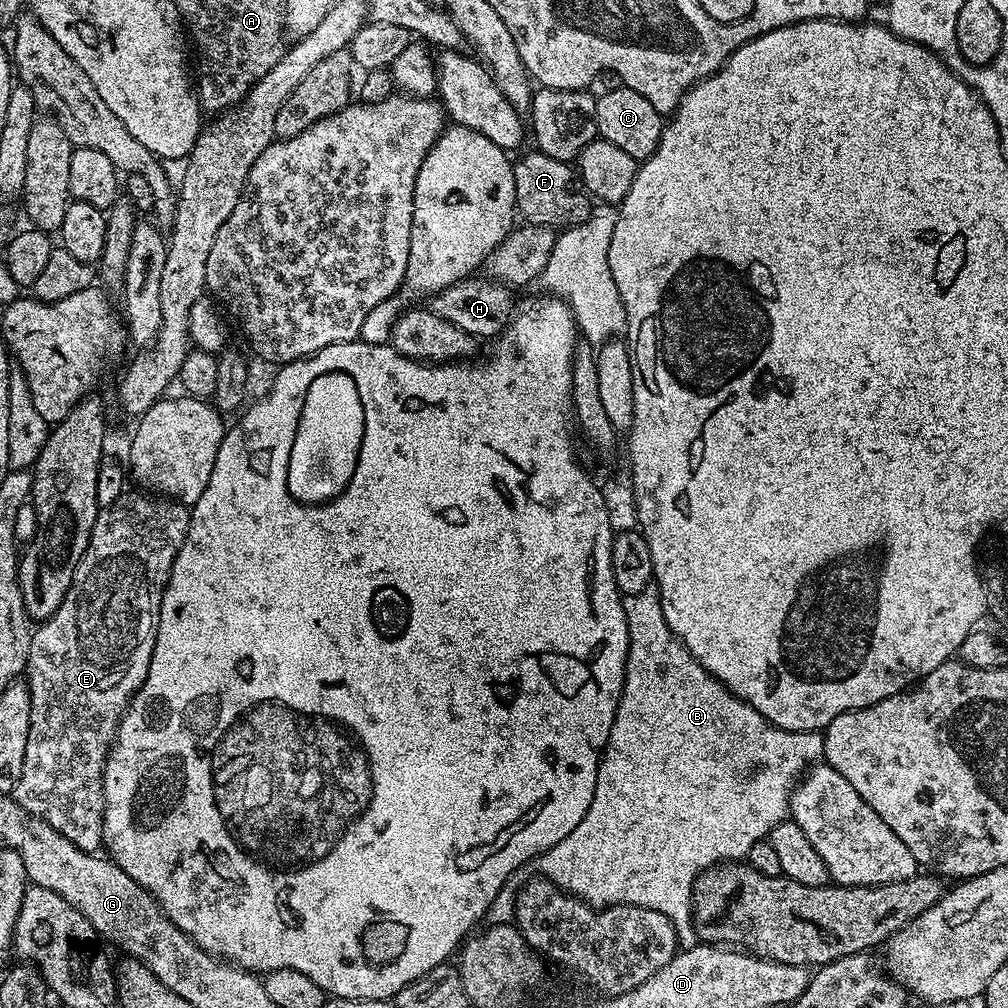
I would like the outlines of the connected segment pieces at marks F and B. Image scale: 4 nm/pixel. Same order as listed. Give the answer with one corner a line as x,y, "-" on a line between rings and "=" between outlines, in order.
531,150
512,165
514,190
516,191
516,211
530,224
540,224
544,228
563,230
583,223
592,213
593,201
583,191
572,189
574,172
565,161
550,158
538,150
=
655,582
646,586
646,590
638,590
638,594
623,597
626,626
628,627
628,657
624,671
622,698
618,702
618,710
614,714
614,726
610,726
610,738
604,751
600,754
600,765
596,771
594,798
590,802
590,810
586,810
586,818
562,838
553,848
541,852
535,857
534,865
541,877
559,886
563,892
576,896
585,904
599,910
615,904
642,906
646,910
658,910
670,918
676,928
676,939
681,949
693,948
698,942
696,926
692,923
692,888
696,878
708,868
715,868
721,862
740,862
748,855
755,843
765,839
783,820
789,819
792,802
792,789
805,775
806,769
817,763
824,754
824,738
819,731
791,732
769,724
754,706
740,700
728,689
723,682
716,680
703,668
686,650
684,643
679,640
666,626
666,618
662,614
660,595

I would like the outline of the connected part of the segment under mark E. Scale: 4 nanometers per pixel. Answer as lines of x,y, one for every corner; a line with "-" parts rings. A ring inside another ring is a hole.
125,491
124,495
119,496
109,508
100,508
97,511
90,542
86,546
84,557
80,559
74,570
70,590
66,590
62,598
62,606
58,606
55,614
33,631
28,655
26,683
30,690
30,734
26,738
26,762
22,762
22,778
18,778
14,795
23,808
30,810
36,816
43,816
47,824
54,826
54,830
58,830
66,838
70,838
70,842
74,842
74,846
78,846
84,852
99,853
104,842
104,763
112,748
112,741
116,739
116,727
120,725
120,719
128,710
128,703
148,676
150,658
154,654
156,645
162,598
172,573
174,558
186,538
192,517
189,505
173,502
168,498
157,498
152,494
136,492

